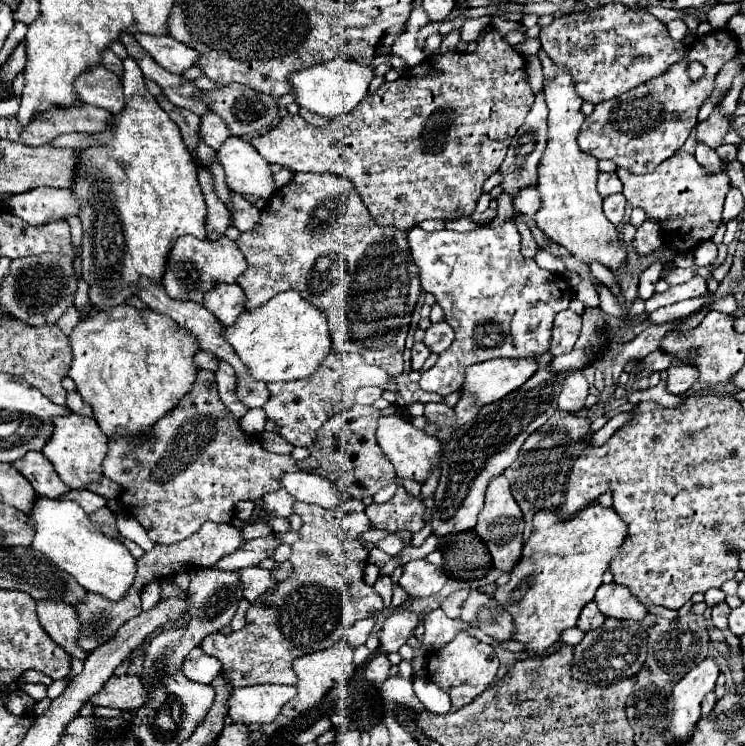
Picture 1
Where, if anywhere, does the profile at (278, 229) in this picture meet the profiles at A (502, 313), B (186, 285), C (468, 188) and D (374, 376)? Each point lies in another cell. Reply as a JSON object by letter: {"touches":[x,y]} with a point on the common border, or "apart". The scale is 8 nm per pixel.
{"A":{"touches":[412,261]},"B":{"touches":[245,261]},"C":{"touches":[357,193]},"D":{"touches":[364,360]}}

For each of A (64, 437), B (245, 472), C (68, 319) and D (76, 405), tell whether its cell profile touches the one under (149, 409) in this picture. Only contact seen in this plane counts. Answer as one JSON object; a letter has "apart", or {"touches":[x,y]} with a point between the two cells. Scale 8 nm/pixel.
{"A":{"touches":[100,428]},"B":{"touches":[160,417]},"C":{"touches":[73,327]},"D":{"touches":[87,402]}}

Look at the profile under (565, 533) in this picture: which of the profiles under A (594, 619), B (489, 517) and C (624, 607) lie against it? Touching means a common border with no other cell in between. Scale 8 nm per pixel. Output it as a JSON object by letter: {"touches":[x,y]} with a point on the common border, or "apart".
{"A":{"touches":[581,611]},"B":{"touches":[519,558]},"C":{"touches":[596,591]}}

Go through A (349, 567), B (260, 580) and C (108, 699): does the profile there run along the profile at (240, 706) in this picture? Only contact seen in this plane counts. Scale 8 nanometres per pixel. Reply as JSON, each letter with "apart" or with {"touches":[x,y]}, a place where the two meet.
{"A":{"touches":[264,683]},"B":"apart","C":"apart"}

